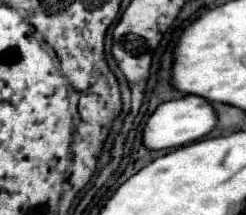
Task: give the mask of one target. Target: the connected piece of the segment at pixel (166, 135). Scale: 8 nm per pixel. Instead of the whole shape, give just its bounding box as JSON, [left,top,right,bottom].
[142,96,216,150]

